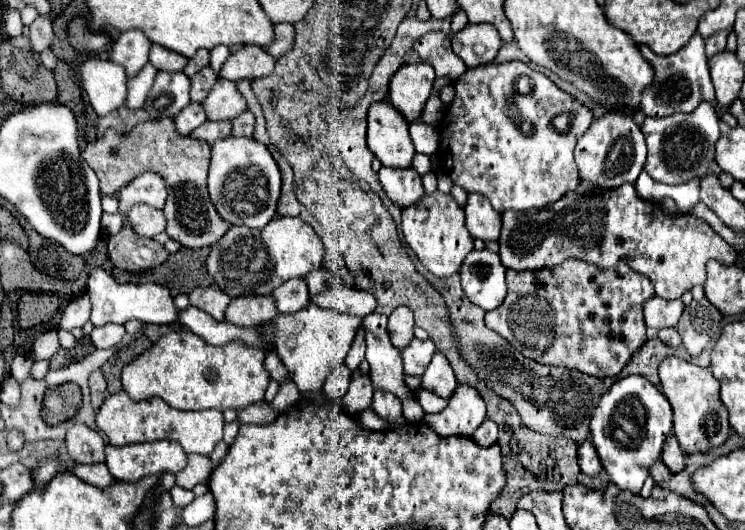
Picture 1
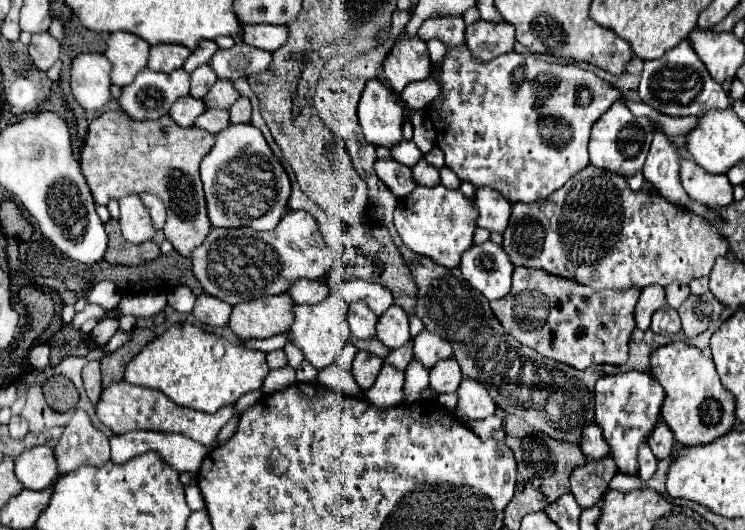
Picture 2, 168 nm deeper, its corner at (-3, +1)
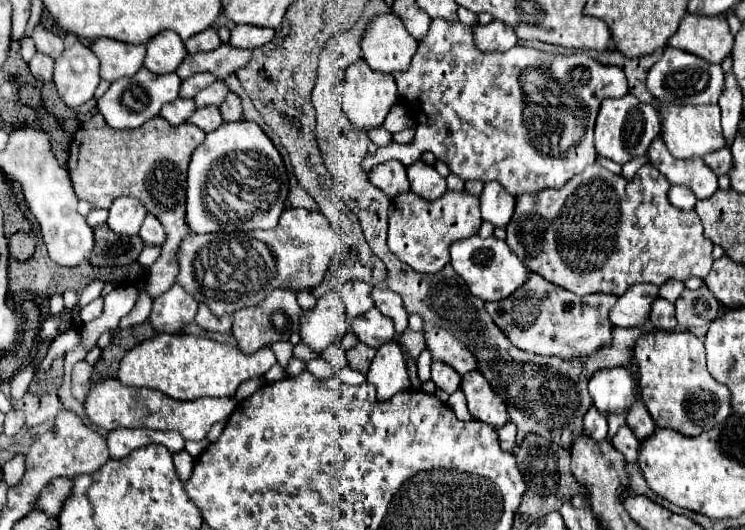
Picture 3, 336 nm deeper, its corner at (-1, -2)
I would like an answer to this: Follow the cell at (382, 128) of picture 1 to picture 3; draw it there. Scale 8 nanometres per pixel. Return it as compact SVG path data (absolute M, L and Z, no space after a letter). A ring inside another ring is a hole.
M357 60L355 64L345 66L343 70L341 100L343 100L343 110L347 112L351 124L369 130L373 126L383 126L389 108L397 102L397 86L391 74L377 74L375 70L371 70L371 66L365 60Z

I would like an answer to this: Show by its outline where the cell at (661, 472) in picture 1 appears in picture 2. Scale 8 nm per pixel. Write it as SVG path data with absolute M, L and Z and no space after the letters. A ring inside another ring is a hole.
M643 445L641 451L639 451L639 475L641 475L643 481L647 481L647 479L651 479L651 477L655 475L657 463L659 463L659 461L655 459L653 451L649 451L649 447Z

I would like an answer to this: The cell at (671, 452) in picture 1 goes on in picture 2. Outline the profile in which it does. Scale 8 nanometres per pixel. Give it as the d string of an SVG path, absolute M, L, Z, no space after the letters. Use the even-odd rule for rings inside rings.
M657 423L653 433L647 439L647 445L655 453L657 459L669 459L673 457L673 451L677 447L677 441L673 437L673 431L665 423Z

